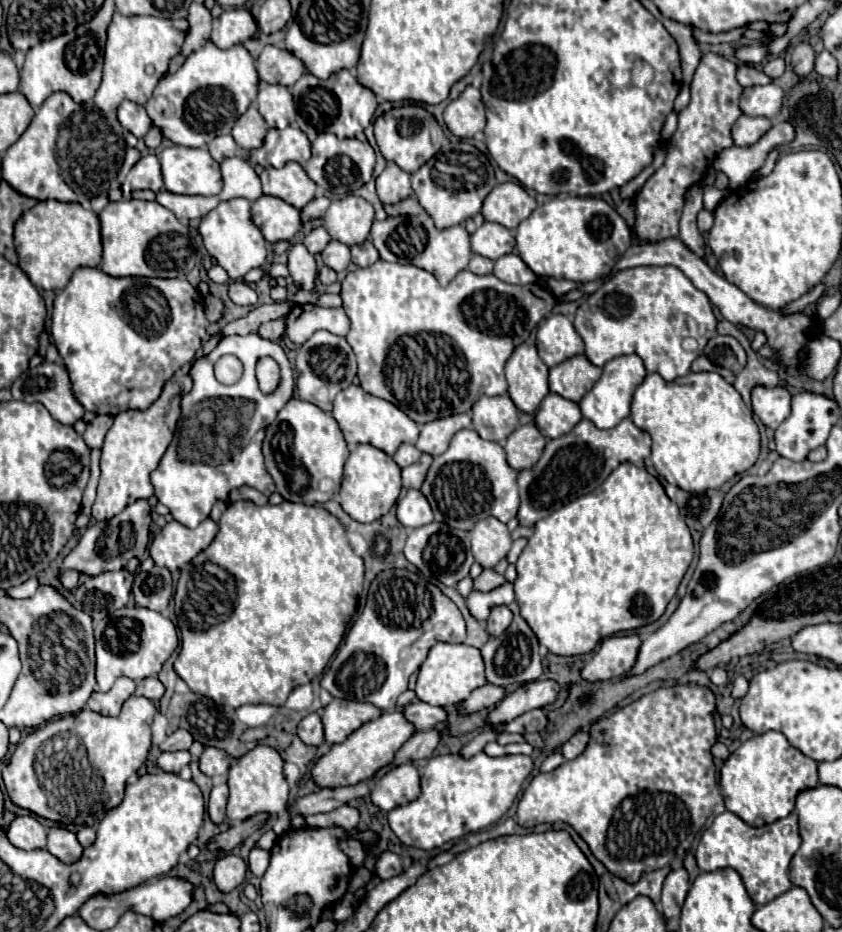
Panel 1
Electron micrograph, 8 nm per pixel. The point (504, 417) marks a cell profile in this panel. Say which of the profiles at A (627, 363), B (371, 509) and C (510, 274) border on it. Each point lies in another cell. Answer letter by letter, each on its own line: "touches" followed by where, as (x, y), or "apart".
A: apart
B: apart
C: apart

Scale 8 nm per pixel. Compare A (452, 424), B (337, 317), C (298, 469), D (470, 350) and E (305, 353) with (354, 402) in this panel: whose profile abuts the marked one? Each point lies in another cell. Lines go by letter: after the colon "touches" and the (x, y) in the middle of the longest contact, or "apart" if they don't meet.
A: touches (418, 435)
B: apart
C: touches (340, 430)
D: touches (390, 403)
E: touches (336, 394)

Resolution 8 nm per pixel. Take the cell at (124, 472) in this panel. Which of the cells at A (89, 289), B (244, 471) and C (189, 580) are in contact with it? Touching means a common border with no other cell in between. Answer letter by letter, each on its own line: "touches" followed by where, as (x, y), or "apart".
A: touches (156, 398)
B: touches (174, 432)
C: apart

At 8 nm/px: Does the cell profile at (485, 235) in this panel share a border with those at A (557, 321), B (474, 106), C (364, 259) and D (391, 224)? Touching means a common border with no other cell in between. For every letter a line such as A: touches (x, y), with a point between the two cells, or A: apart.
A: apart
B: apart
C: apart
D: touches (470, 245)

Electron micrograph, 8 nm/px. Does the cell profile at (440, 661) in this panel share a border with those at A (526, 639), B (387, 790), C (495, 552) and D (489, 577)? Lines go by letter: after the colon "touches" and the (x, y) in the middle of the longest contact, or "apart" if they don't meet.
A: touches (484, 665)
B: apart
C: apart
D: apart

